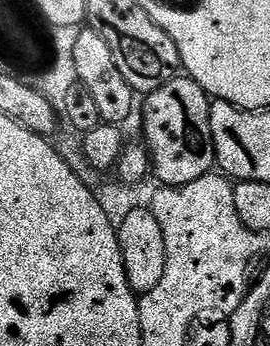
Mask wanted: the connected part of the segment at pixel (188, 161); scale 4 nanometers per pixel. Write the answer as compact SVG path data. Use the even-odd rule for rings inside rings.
M178 75L163 83L153 93L144 98L145 101L145 138L143 144L149 152L149 164L152 176L161 180L162 186L174 189L183 187L187 183L195 183L195 179L203 179L207 174L214 172L217 165L217 156L211 135L211 98L199 83L195 83L188 75Z

